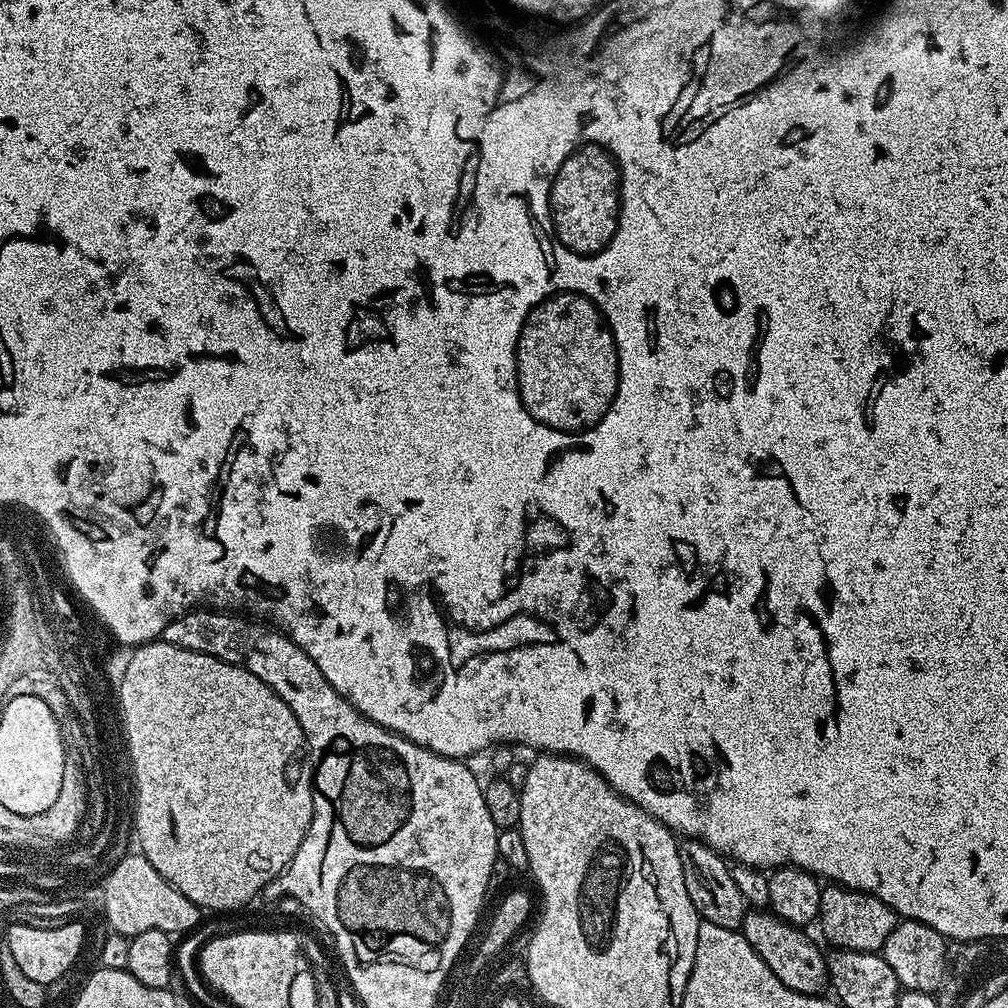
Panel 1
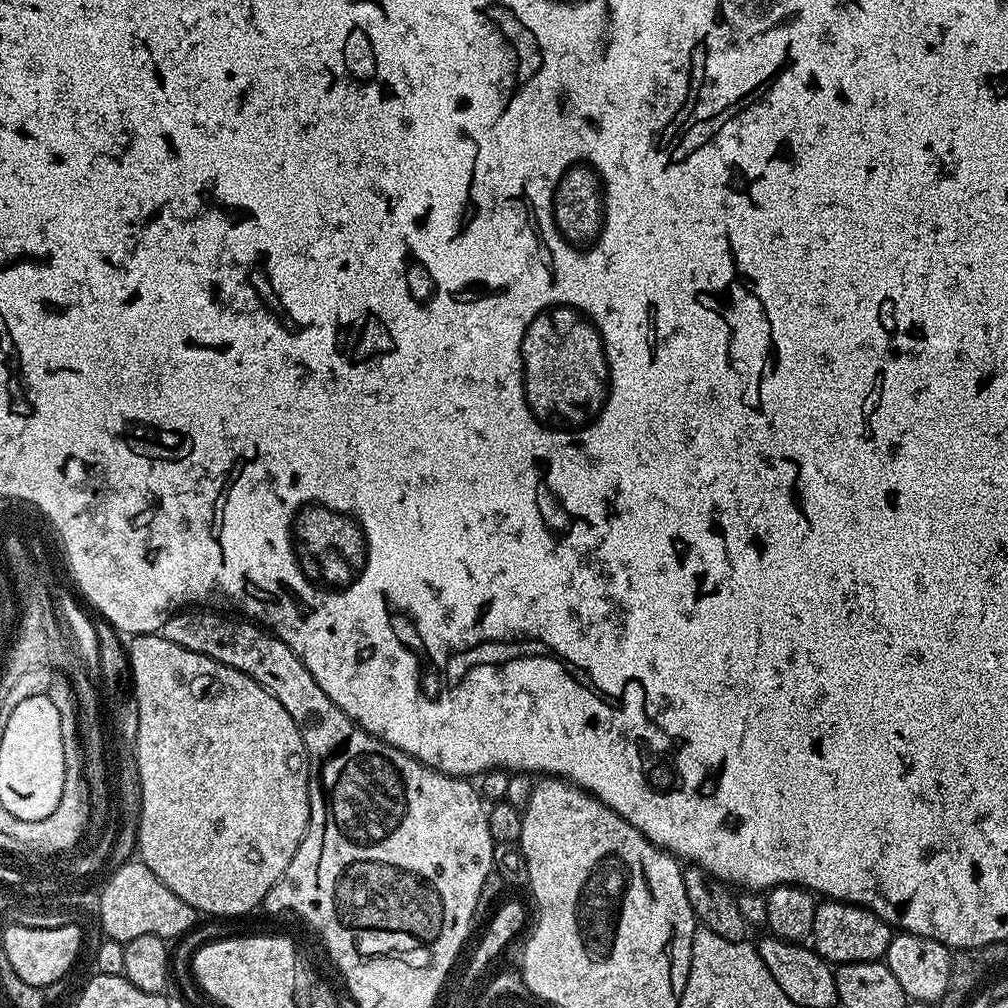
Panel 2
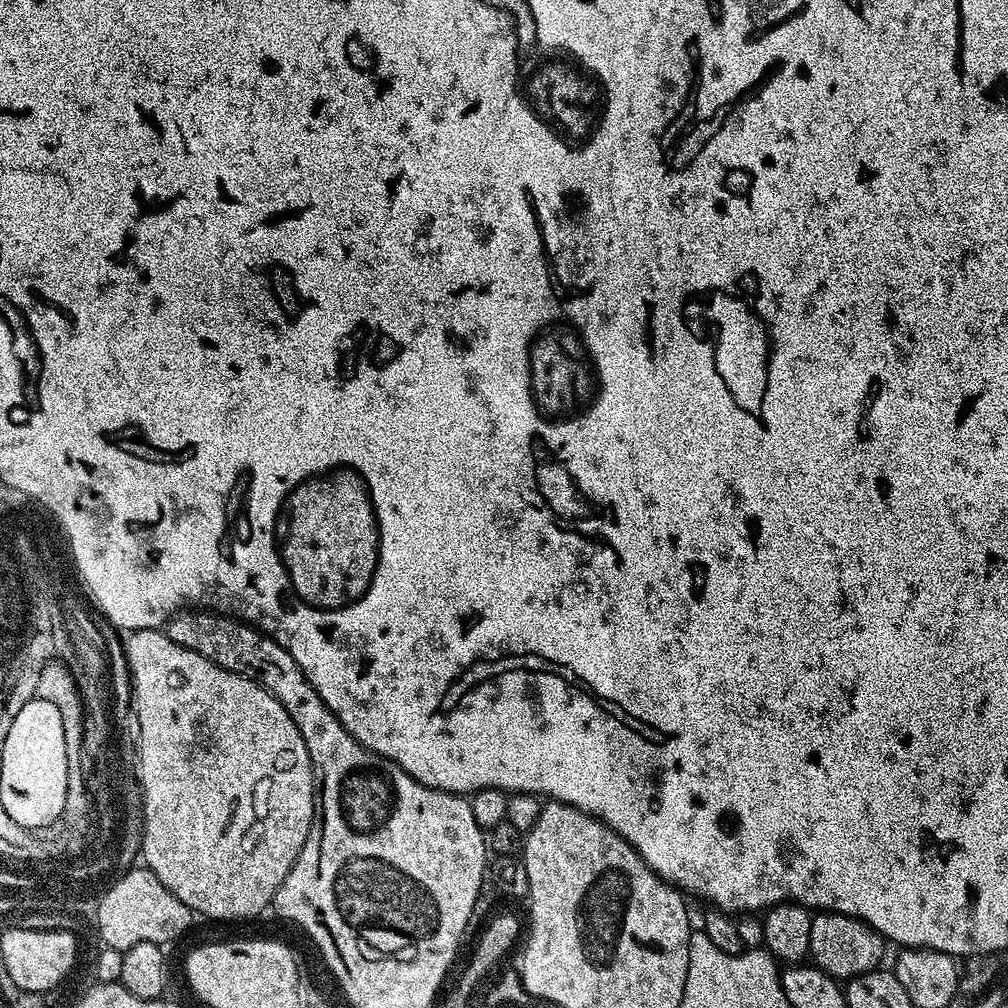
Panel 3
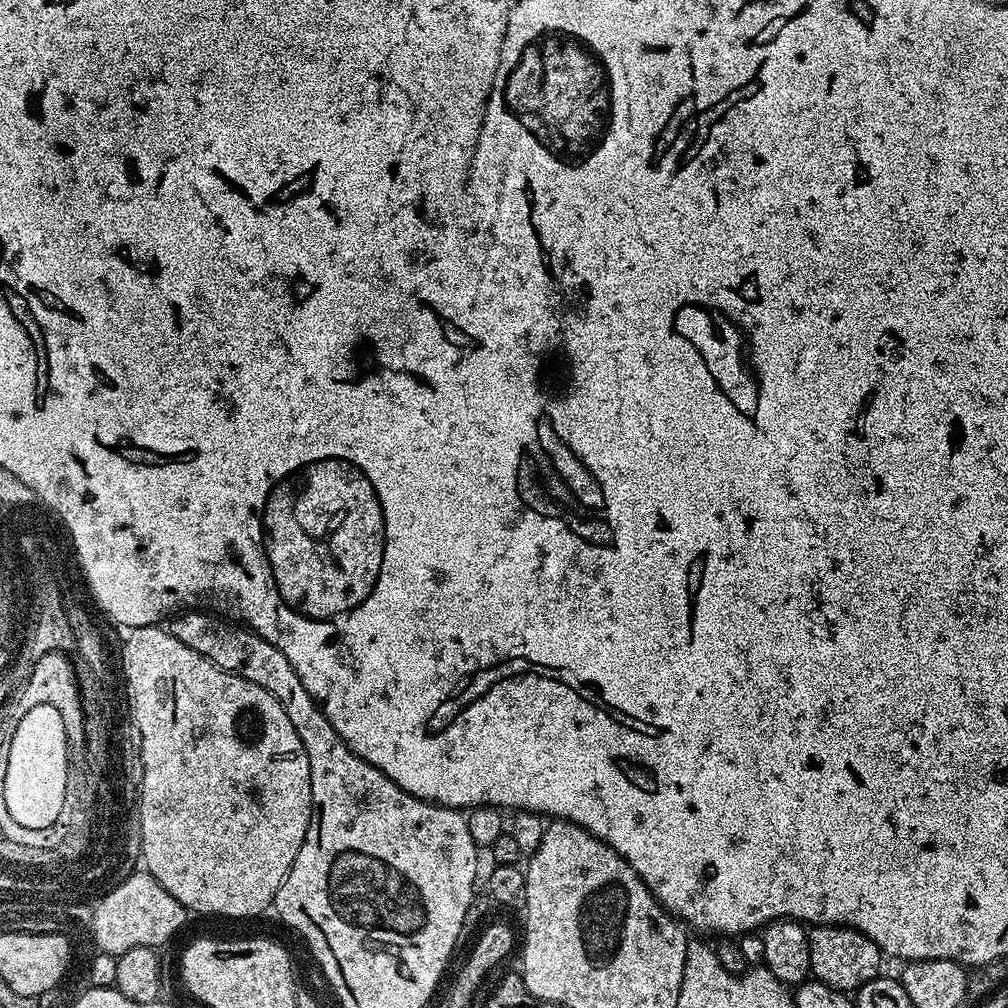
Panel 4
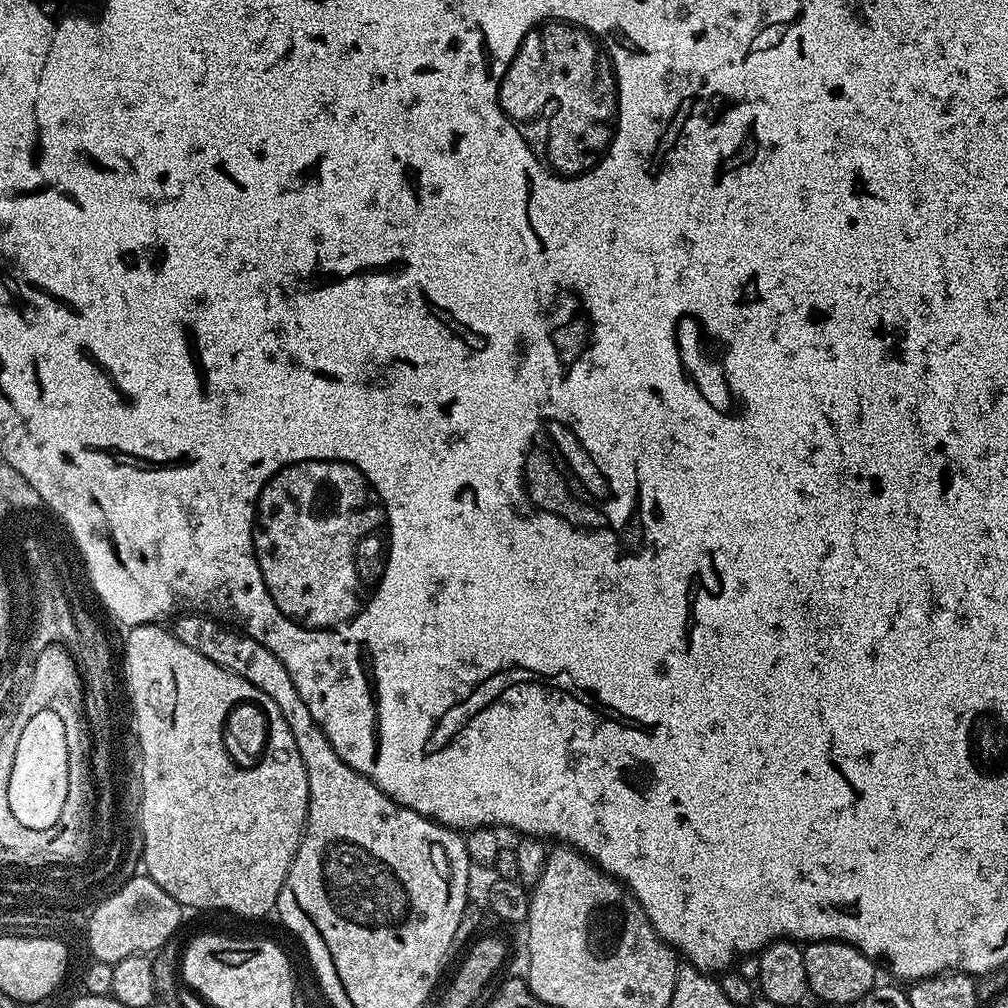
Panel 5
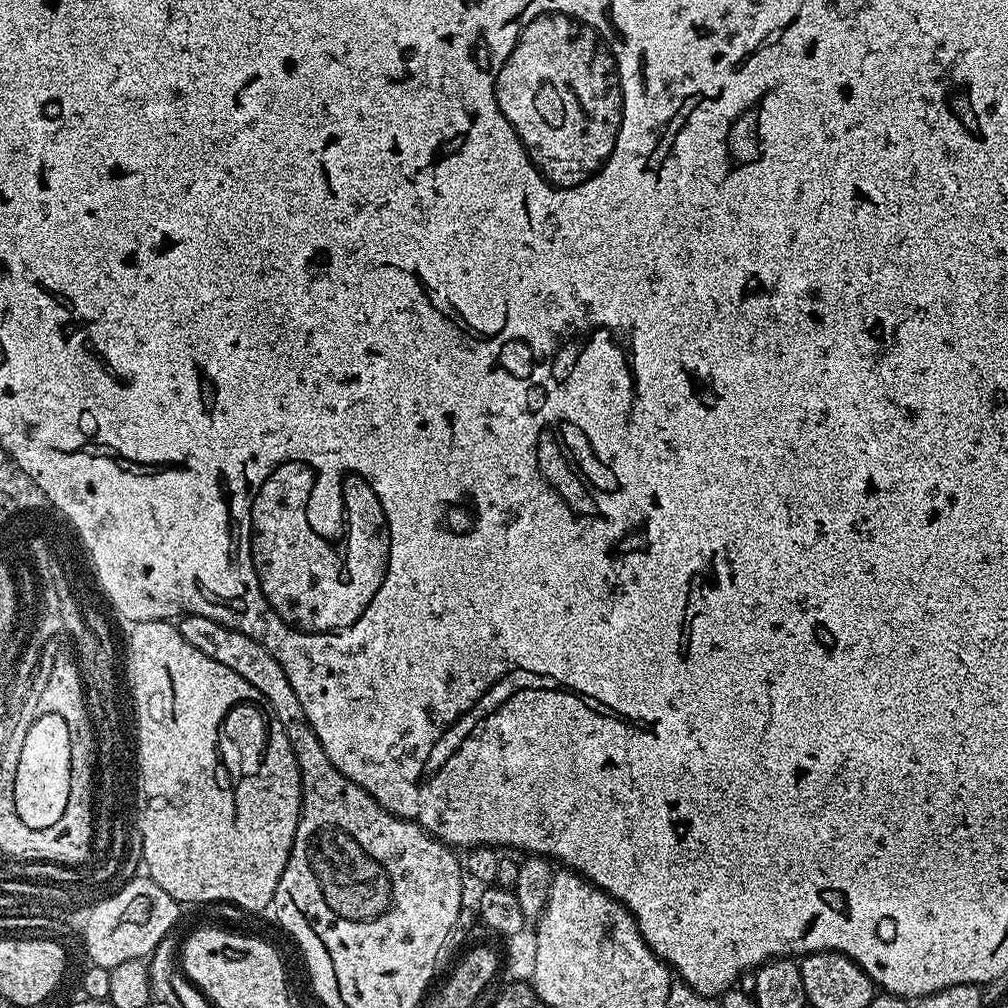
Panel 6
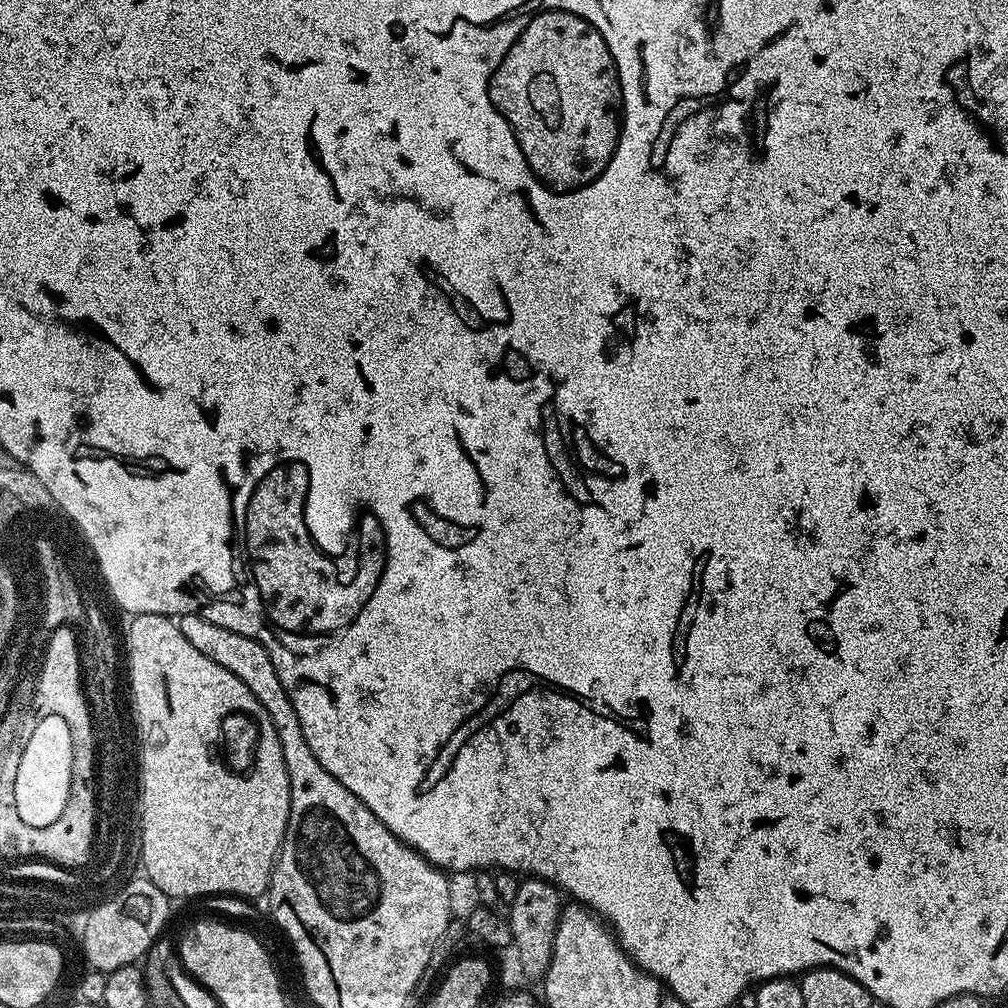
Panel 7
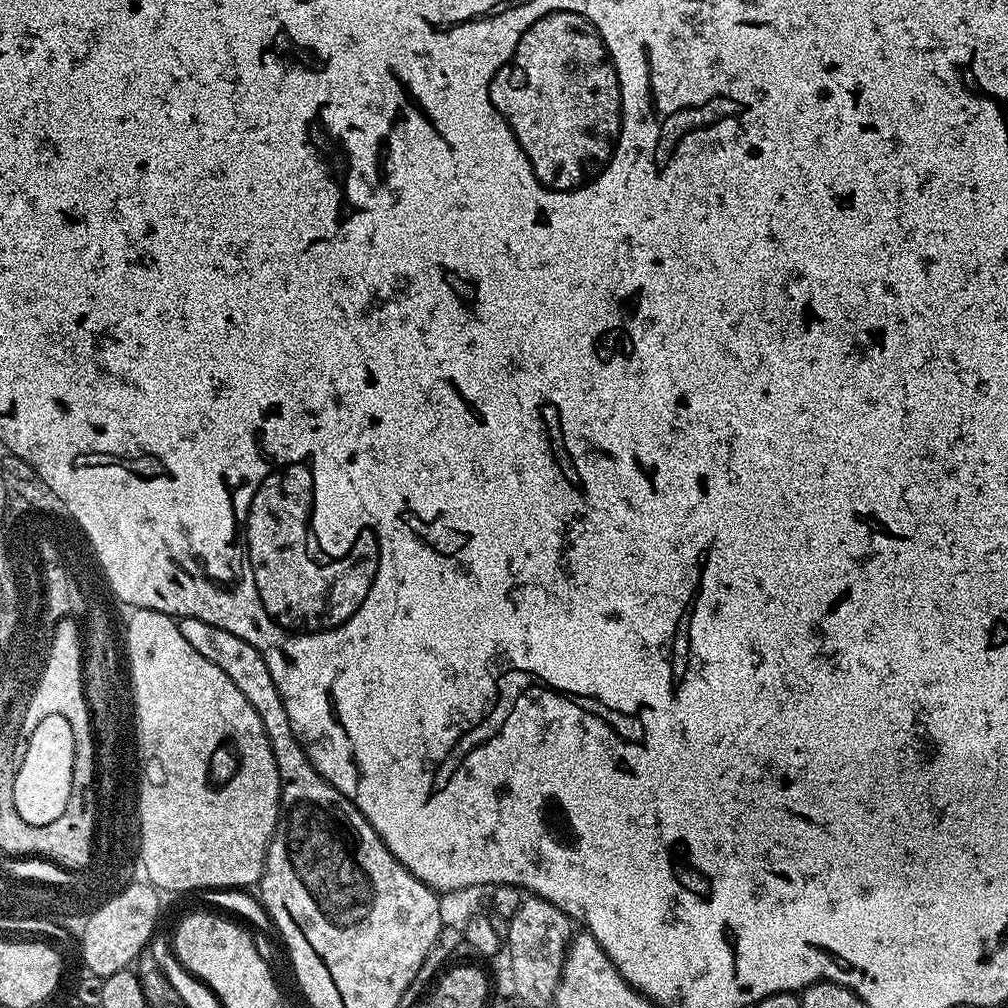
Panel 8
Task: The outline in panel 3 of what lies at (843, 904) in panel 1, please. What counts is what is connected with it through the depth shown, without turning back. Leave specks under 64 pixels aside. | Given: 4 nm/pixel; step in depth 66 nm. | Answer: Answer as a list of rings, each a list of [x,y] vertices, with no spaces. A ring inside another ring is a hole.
[[[821,911],[813,915],[808,956],[811,963],[824,971],[827,976],[847,982],[853,980],[855,976],[879,969],[880,959],[884,956],[884,947],[886,947],[884,937],[858,918],[843,916],[841,912]]]

